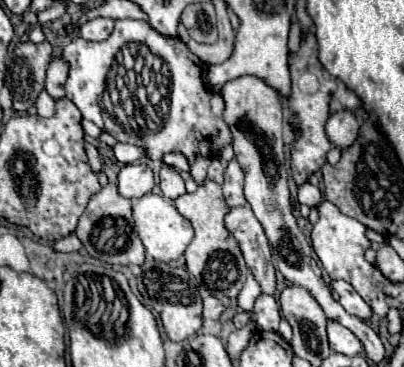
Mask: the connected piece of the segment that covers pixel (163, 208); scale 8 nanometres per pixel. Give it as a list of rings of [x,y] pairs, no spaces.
[[[148,192],[142,198],[134,200],[134,224],[136,224],[136,232],[142,240],[148,256],[152,256],[154,260],[160,260],[160,262],[185,266],[184,250],[188,248],[194,230],[192,230],[190,222],[178,214],[178,210],[174,208],[174,204],[170,200],[166,200],[160,194],[154,194],[154,192]]]

